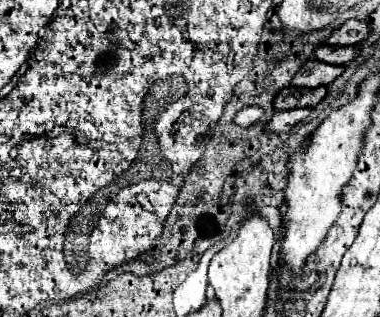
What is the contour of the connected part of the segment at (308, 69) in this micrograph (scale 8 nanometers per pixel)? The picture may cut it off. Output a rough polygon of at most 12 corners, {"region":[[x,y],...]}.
{"region":[[309,60],[293,86],[317,88],[343,74],[343,66]]}

